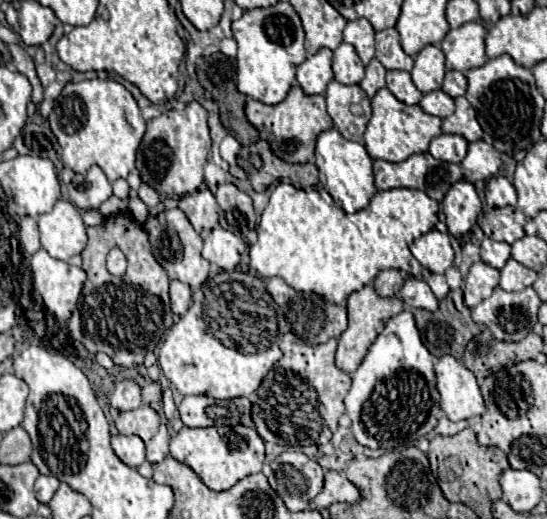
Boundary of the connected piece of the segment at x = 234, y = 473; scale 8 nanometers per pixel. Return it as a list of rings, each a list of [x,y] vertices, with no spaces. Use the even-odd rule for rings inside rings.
[[[236,425],[236,427],[182,427],[170,441],[170,455],[180,463],[188,465],[206,487],[212,491],[224,491],[236,485],[240,479],[258,473],[264,465],[264,441],[252,427]]]

